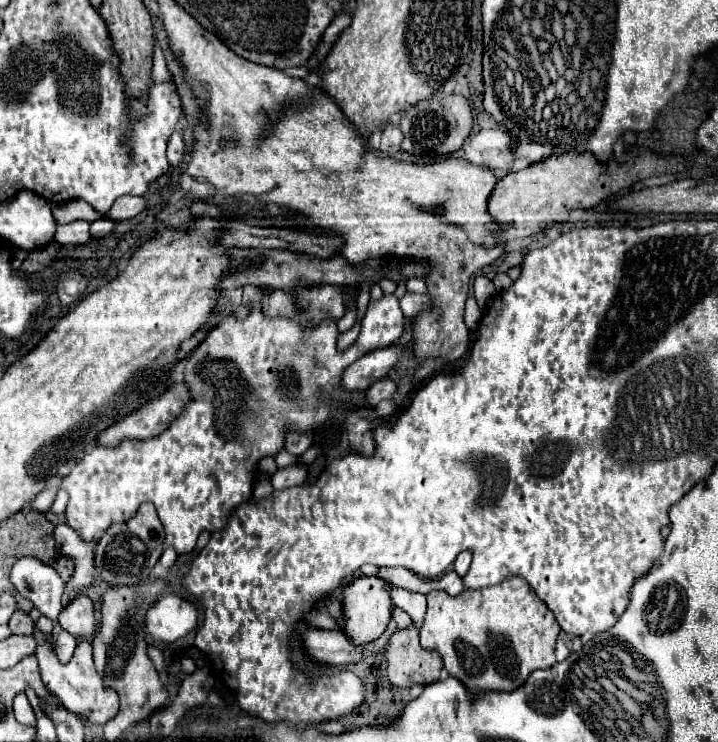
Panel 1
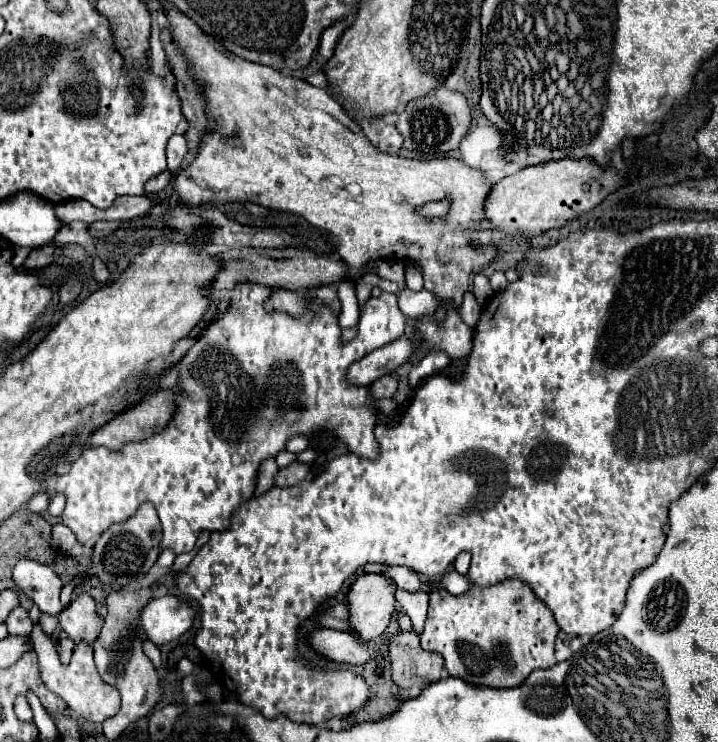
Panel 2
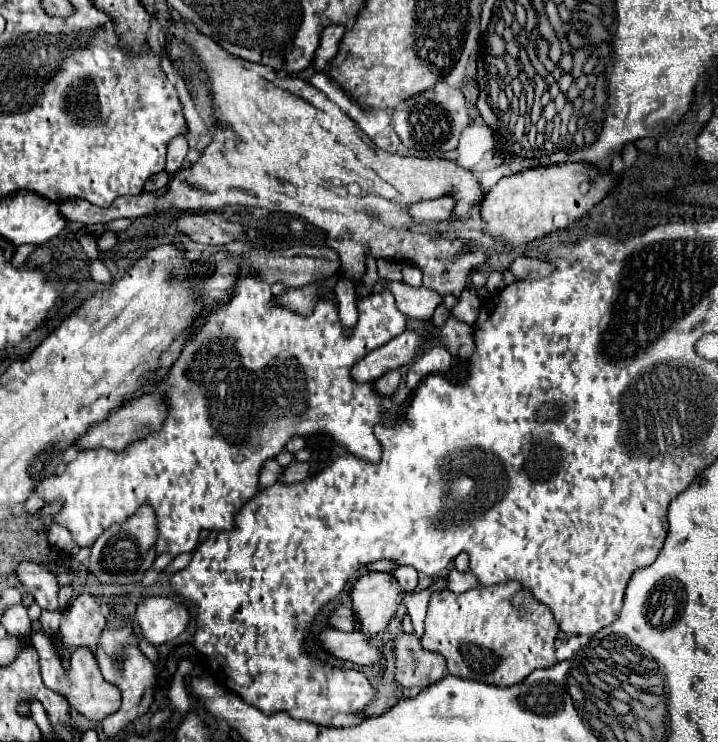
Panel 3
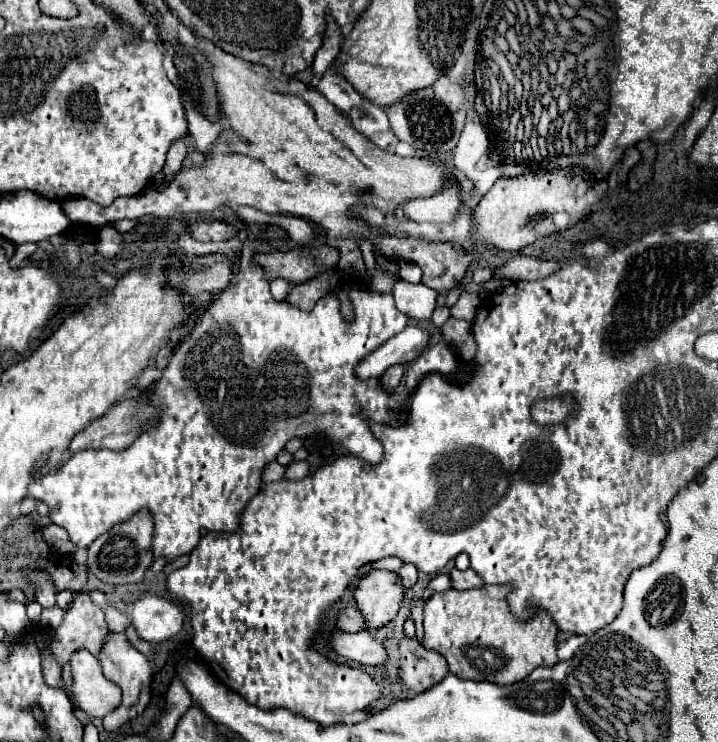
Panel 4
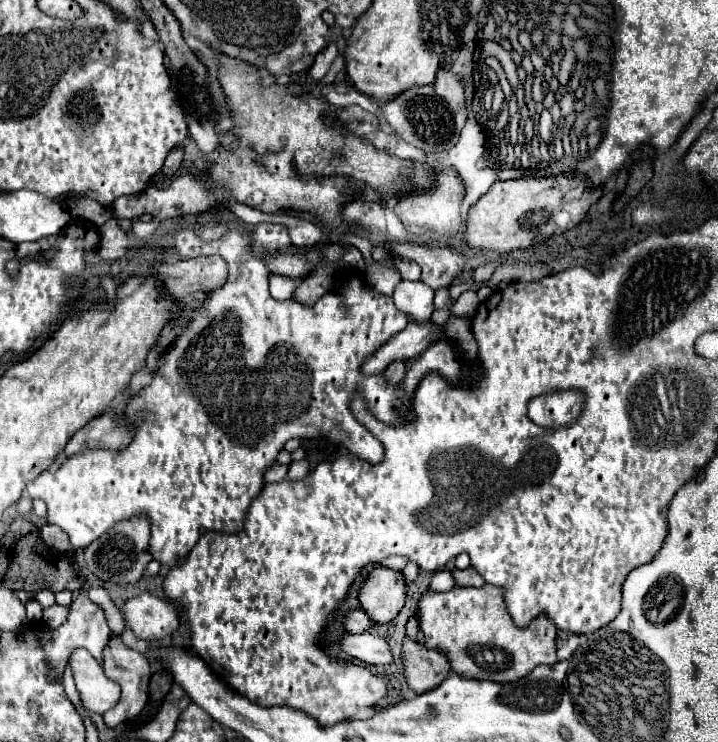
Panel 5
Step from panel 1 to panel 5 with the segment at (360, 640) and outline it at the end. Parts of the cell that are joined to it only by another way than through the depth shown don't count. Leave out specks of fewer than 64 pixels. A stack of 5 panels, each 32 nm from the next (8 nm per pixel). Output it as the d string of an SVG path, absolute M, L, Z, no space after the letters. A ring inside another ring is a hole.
M374 568L366 578L358 598L362 608L376 624L394 620L406 602L404 574L392 568Z

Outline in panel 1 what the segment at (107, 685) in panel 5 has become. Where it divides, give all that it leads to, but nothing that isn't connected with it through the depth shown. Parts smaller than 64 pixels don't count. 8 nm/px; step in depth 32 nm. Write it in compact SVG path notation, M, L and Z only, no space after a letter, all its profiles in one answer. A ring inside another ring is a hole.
M38 628L34 630L34 640L36 640L36 658L38 658L38 664L40 664L42 682L46 684L46 688L54 696L60 698L64 708L68 708L70 712L74 712L74 714L78 714L78 716L82 716L82 718L86 718L88 722L94 722L94 724L104 724L106 720L110 720L118 714L118 708L120 708L118 692L108 688L102 682L102 678L98 676L98 672L94 668L94 660L92 660L92 644L88 640L82 640L76 646L74 656L68 664L60 664L50 640Z

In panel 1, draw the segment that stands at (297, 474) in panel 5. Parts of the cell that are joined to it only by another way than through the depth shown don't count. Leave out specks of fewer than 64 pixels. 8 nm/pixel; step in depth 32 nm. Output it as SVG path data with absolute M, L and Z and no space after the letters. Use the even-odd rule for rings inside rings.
M292 464L288 468L280 468L274 476L272 476L272 486L274 490L284 490L284 488L292 488L298 486L306 480L308 470L304 464Z

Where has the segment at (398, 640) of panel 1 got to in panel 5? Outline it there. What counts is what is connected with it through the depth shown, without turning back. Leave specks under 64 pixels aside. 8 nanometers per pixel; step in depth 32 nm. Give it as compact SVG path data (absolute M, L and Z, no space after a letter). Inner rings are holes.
M410 638L404 640L402 654L406 682L416 694L424 694L440 686L450 674L450 662L444 654L428 650Z

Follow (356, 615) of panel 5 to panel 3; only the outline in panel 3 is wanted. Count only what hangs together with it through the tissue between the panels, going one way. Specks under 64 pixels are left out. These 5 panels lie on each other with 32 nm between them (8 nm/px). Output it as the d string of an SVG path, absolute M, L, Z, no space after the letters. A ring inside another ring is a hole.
M344 602L332 616L330 616L330 624L336 628L336 630L342 630L342 632L356 632L360 630L360 624L358 624L358 616L352 608L350 602Z

